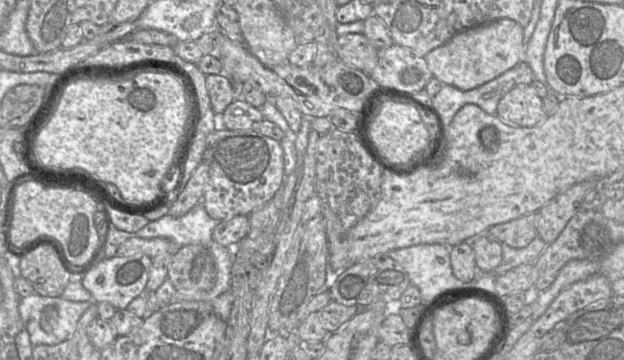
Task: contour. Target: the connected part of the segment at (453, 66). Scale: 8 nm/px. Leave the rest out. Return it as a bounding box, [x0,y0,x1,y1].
[425,18,524,91]

